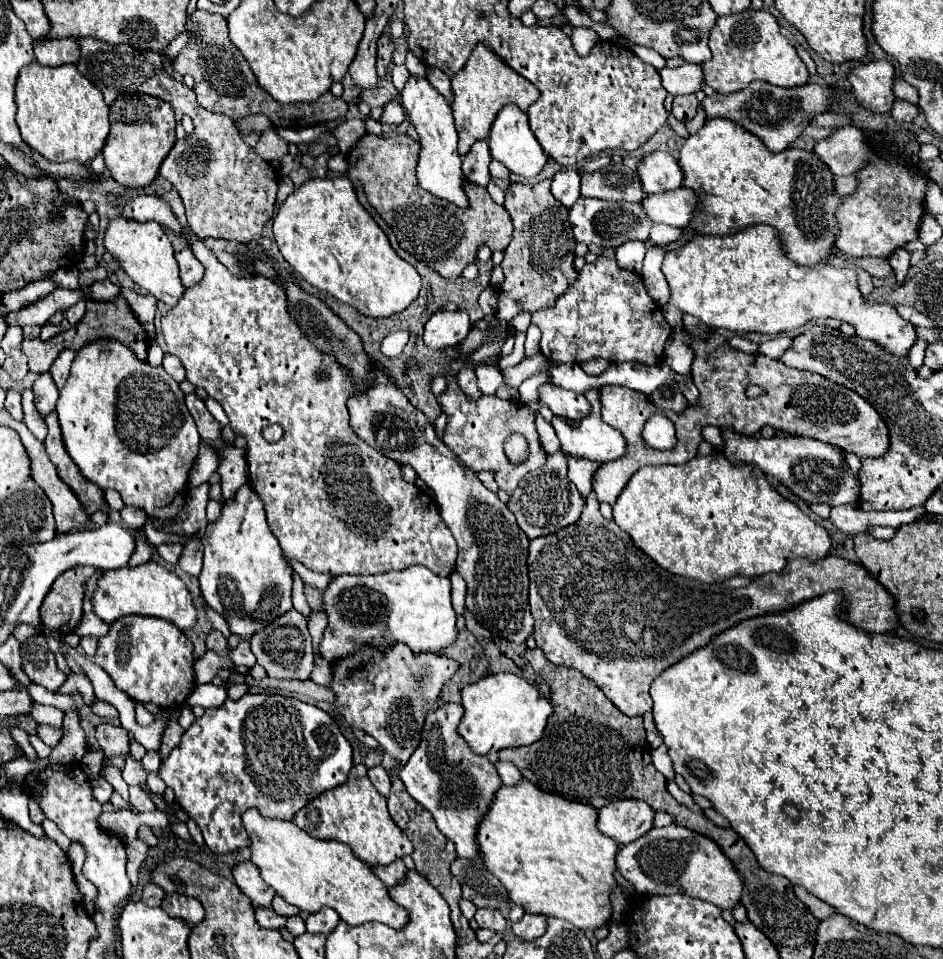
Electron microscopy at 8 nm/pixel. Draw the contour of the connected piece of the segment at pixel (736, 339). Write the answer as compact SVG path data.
M734 336L733 338L729 339L728 342L732 348L740 350L742 352L749 354L755 354L758 352L758 344L741 336Z

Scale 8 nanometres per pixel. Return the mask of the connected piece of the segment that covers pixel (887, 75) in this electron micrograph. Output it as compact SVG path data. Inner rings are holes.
M872 61L852 69L848 75L856 101L872 111L888 113L894 97L894 65L890 61Z

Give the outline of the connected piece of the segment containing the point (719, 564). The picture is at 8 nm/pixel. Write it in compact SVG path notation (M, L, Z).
M722 451L694 457L684 465L642 467L632 475L614 503L614 521L632 537L650 559L670 573L696 579L700 583L722 583L724 579L780 571L790 559L808 557L818 561L828 555L832 539L792 501L784 499L768 481L764 471L748 463L730 463Z

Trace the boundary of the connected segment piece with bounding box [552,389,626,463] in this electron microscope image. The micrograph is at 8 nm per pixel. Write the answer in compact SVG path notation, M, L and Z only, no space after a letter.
M600 389L586 391L584 397L588 399L588 403L592 407L592 415L584 417L578 427L570 427L558 417L554 417L554 421L552 421L552 425L554 425L554 429L556 429L558 437L560 437L560 453L566 459L580 457L580 459L588 459L588 461L594 461L594 463L608 463L608 461L614 461L614 459L622 457L624 449L626 449L626 441L624 441L620 431L612 429L610 425L606 425L602 421L602 415L600 415Z

